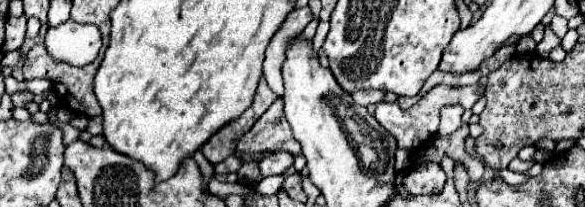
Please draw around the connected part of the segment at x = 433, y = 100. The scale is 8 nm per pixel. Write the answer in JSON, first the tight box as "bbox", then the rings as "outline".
{"bbox":[376,84,482,152],"outline":[[[472,84],[472,86],[434,86],[430,92],[426,92],[414,106],[410,106],[408,110],[402,110],[396,102],[378,102],[376,104],[376,120],[396,138],[398,148],[404,148],[408,152],[420,148],[424,142],[430,140],[430,136],[434,136],[438,132],[438,124],[440,124],[440,110],[444,106],[452,106],[452,104],[464,104],[466,110],[472,108],[472,104],[478,100],[478,96],[482,94],[482,86],[480,84]]]}

